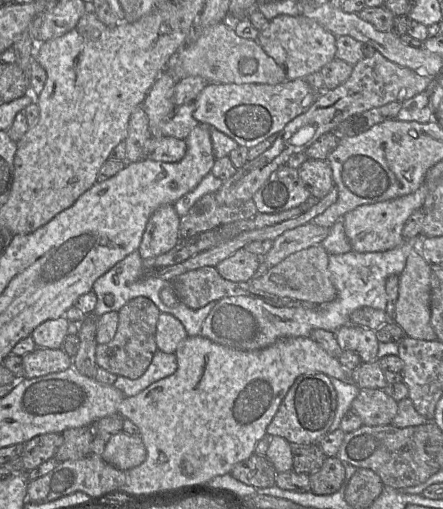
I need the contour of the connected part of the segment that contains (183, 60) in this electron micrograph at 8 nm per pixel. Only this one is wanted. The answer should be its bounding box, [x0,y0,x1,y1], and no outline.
[166,20,287,85]

